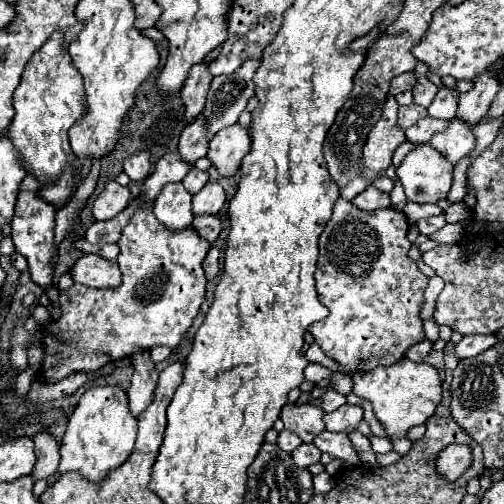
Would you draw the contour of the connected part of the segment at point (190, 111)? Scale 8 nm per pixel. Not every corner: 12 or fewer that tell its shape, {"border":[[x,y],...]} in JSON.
{"border":[[196,64],[182,86],[188,124],[204,110],[214,76]]}

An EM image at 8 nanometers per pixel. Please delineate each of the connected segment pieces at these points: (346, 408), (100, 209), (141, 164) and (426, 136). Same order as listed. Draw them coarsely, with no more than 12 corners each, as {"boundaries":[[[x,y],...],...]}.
{"boundaries":[[[344,404],[324,414],[326,430],[352,432],[362,420],[360,406]],[[108,182],[94,200],[96,220],[110,220],[130,204],[130,190]],[[148,152],[124,160],[124,172],[134,182],[150,174]],[[436,118],[418,120],[406,130],[412,144],[430,142],[436,132],[448,126],[448,120]]]}

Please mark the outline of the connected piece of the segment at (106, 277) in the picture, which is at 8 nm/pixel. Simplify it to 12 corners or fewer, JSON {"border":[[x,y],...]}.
{"border":[[82,254],[70,274],[88,288],[116,288],[118,264]]}

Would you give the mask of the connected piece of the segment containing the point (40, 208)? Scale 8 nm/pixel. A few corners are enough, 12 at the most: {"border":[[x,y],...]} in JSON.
{"border":[[26,174],[12,240],[28,260],[34,284],[48,288],[56,208],[38,196],[38,180]]}

